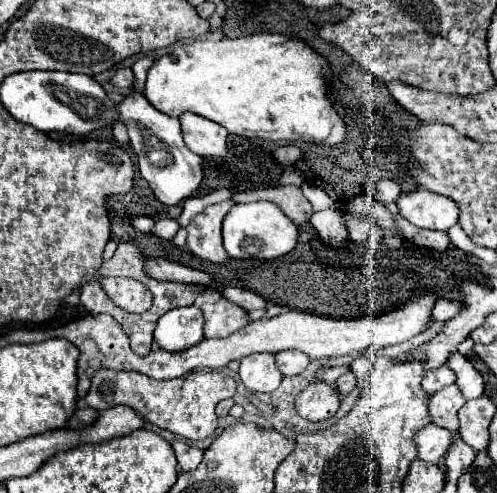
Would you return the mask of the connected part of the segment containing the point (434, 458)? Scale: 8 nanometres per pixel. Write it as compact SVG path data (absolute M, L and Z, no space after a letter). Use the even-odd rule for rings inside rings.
M427 425L415 435L417 457L429 463L439 463L439 459L447 453L449 443L451 443L451 433L437 425Z

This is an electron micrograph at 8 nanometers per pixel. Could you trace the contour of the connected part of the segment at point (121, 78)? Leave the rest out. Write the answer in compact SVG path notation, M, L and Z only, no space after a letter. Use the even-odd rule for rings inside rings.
M117 69L109 83L119 89L129 89L133 85L133 71L131 69Z

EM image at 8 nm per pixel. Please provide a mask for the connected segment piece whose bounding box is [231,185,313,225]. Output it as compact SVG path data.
M298 186L256 188L247 193L241 191L241 193L231 195L233 203L247 203L247 201L259 201L259 199L267 199L267 201L275 203L297 225L307 223L313 215L309 201L303 197L302 190Z

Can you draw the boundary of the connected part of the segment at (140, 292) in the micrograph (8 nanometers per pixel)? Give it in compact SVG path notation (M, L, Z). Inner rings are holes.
M109 277L101 279L103 289L109 293L113 303L125 311L131 313L141 313L147 311L153 303L153 295L145 285L141 285L135 279L125 279L125 277Z

